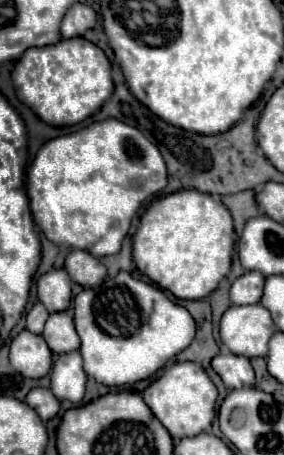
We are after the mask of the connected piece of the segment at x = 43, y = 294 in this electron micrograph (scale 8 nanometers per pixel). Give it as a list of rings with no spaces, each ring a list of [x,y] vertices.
[[[52,269],[38,279],[38,299],[50,313],[66,311],[72,299],[72,281],[64,269]]]

